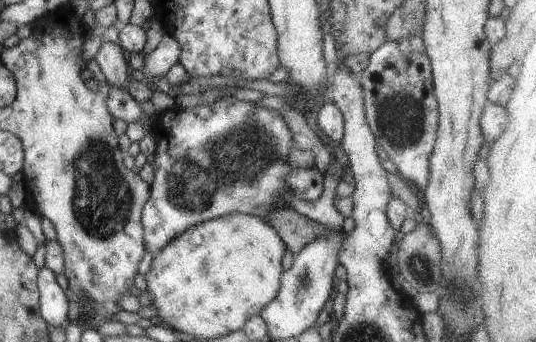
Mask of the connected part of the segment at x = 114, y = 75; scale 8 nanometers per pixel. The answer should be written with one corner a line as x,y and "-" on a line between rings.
104,39
100,51
95,55
95,61
112,87
128,91
130,85
127,53
120,44
111,43

